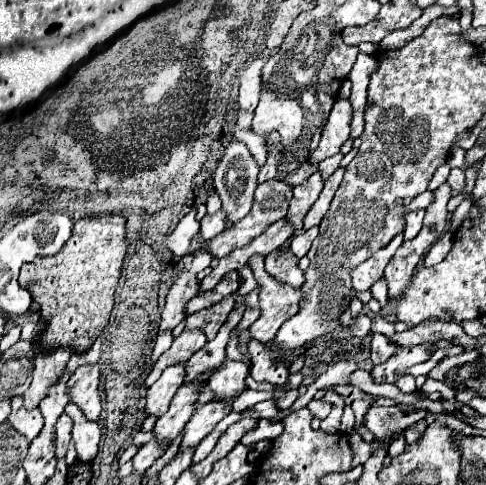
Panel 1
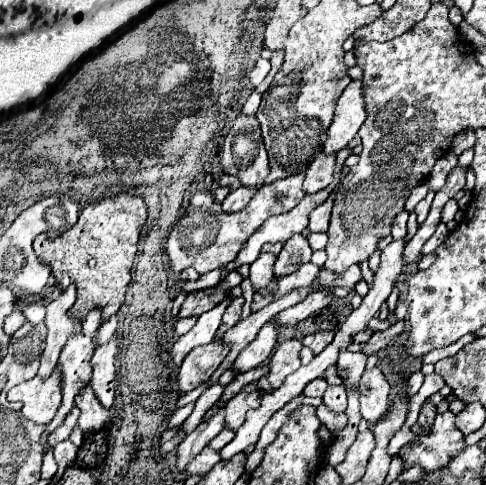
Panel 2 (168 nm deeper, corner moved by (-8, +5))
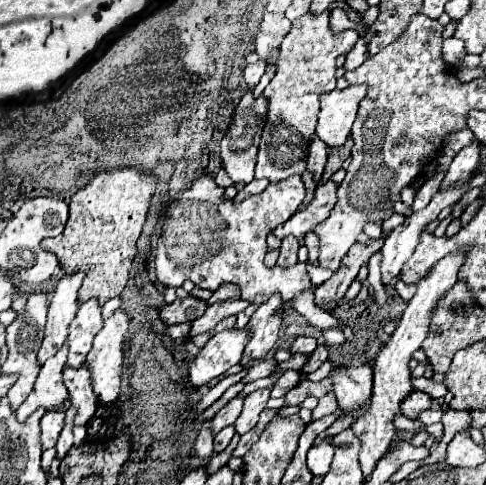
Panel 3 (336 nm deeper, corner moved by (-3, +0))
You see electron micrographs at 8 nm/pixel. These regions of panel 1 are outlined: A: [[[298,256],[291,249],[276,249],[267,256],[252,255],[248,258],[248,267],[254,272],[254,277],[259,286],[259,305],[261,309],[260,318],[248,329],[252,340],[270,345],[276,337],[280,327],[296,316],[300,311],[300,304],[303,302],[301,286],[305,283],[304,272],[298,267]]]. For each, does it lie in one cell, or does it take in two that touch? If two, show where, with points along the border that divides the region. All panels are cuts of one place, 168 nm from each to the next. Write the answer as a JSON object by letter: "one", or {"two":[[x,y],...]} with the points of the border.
{"A":{"two":[[265,256],[264,268],[268,273],[278,280],[300,288]]}}

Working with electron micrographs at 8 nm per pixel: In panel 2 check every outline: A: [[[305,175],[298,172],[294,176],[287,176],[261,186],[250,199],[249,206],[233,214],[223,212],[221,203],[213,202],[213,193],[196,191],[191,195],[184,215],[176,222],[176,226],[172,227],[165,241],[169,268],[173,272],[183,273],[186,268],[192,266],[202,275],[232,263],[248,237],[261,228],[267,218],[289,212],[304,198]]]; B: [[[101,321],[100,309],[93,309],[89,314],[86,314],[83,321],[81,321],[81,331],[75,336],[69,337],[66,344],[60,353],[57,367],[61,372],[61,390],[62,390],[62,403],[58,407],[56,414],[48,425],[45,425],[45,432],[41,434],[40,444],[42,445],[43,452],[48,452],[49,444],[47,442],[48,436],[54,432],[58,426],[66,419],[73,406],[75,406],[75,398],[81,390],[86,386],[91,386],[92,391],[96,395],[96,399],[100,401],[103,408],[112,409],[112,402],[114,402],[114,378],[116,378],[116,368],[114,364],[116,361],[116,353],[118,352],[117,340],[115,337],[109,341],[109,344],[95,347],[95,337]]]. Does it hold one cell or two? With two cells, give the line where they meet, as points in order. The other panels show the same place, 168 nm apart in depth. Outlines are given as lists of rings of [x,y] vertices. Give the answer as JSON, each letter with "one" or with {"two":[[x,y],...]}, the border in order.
{"A":"one","B":{"two":[[95,347],[90,358],[92,372],[89,385]]}}

